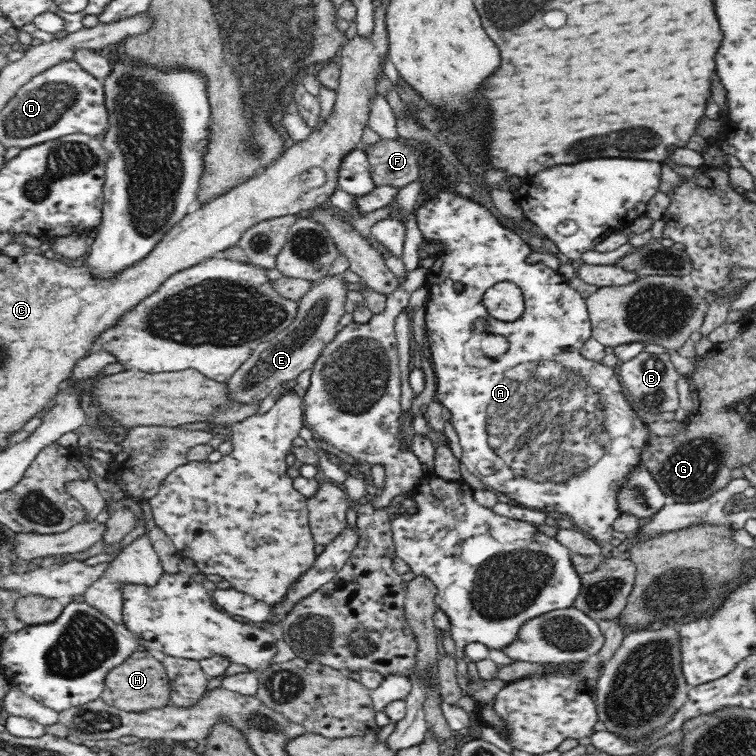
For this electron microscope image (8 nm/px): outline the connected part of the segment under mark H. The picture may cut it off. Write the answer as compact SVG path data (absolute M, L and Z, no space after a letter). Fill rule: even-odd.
M134 651L130 658L106 676L105 690L100 698L110 706L128 713L142 713L158 709L170 704L170 680L166 668L153 652Z

